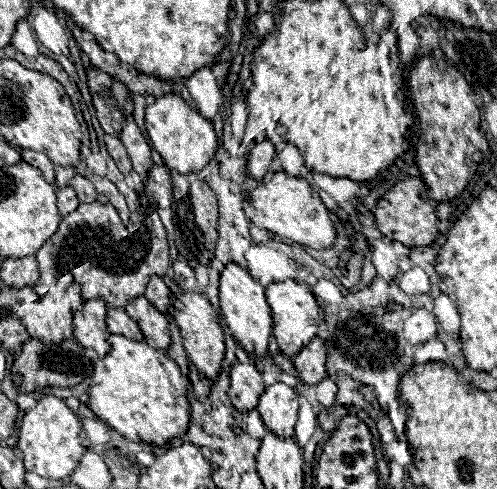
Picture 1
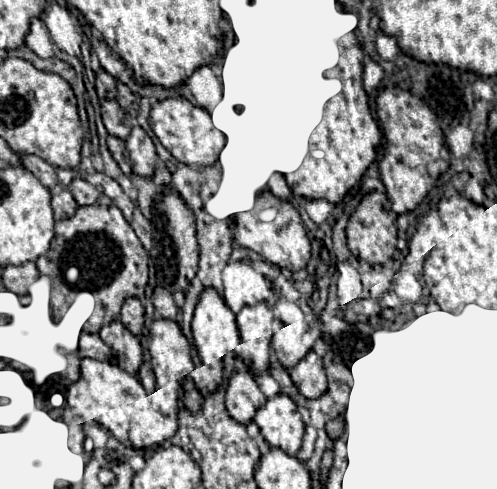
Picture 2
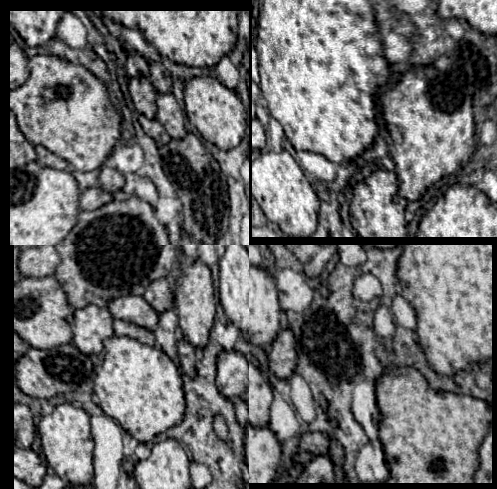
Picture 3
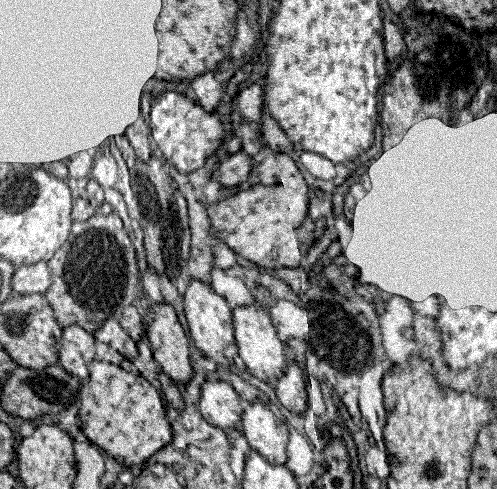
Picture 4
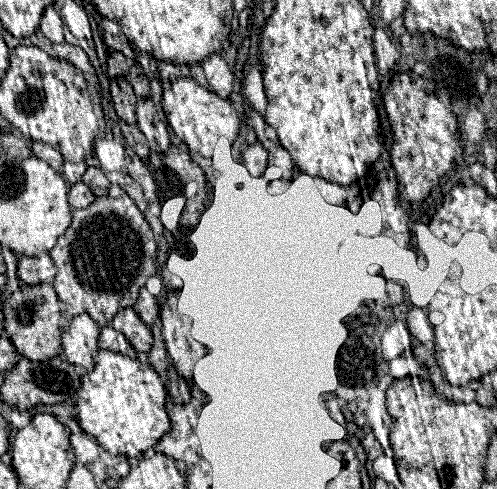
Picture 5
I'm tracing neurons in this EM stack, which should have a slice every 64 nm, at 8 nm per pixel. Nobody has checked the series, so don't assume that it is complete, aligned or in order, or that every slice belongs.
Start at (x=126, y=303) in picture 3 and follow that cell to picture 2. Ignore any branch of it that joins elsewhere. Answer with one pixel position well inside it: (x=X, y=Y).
(x=127, y=350)

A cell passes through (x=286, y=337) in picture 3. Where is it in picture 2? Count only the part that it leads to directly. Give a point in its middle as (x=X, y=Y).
(x=309, y=377)

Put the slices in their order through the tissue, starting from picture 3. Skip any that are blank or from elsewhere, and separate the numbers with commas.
3, 4, 5, 1, 2

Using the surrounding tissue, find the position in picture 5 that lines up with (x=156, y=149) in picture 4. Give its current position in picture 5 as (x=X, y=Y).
(x=173, y=132)

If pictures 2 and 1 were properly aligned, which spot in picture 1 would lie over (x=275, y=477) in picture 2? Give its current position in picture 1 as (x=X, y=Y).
(x=273, y=468)

